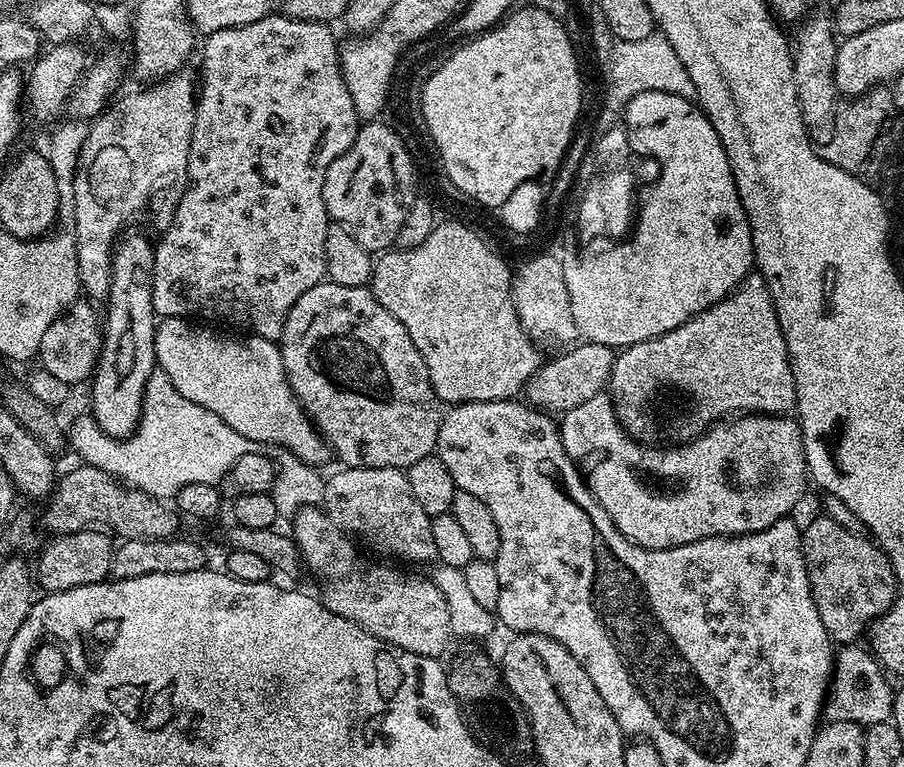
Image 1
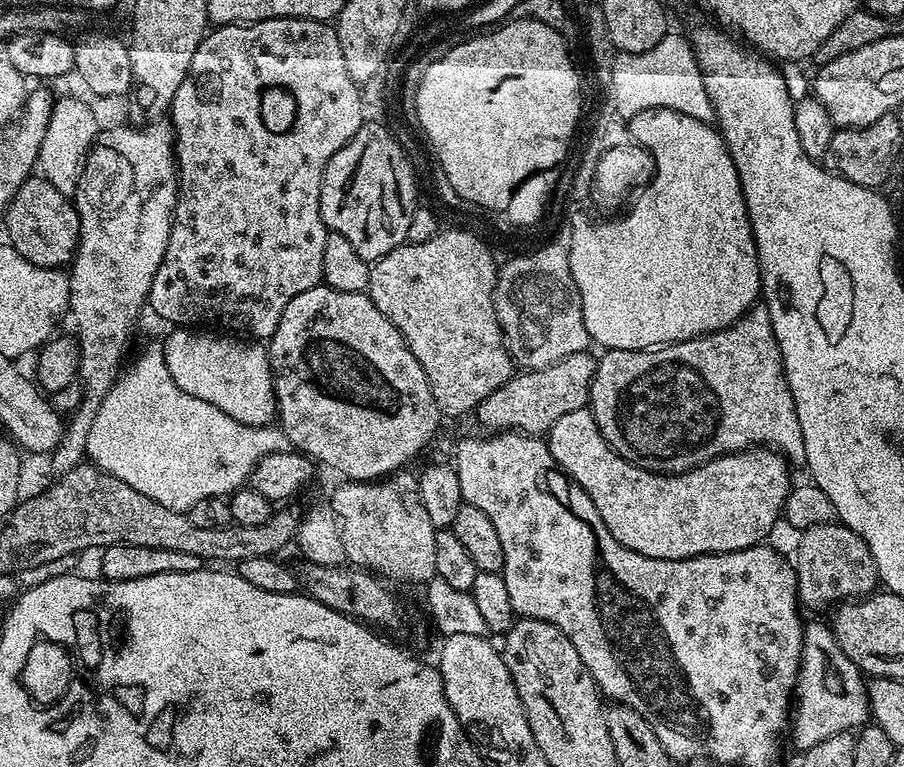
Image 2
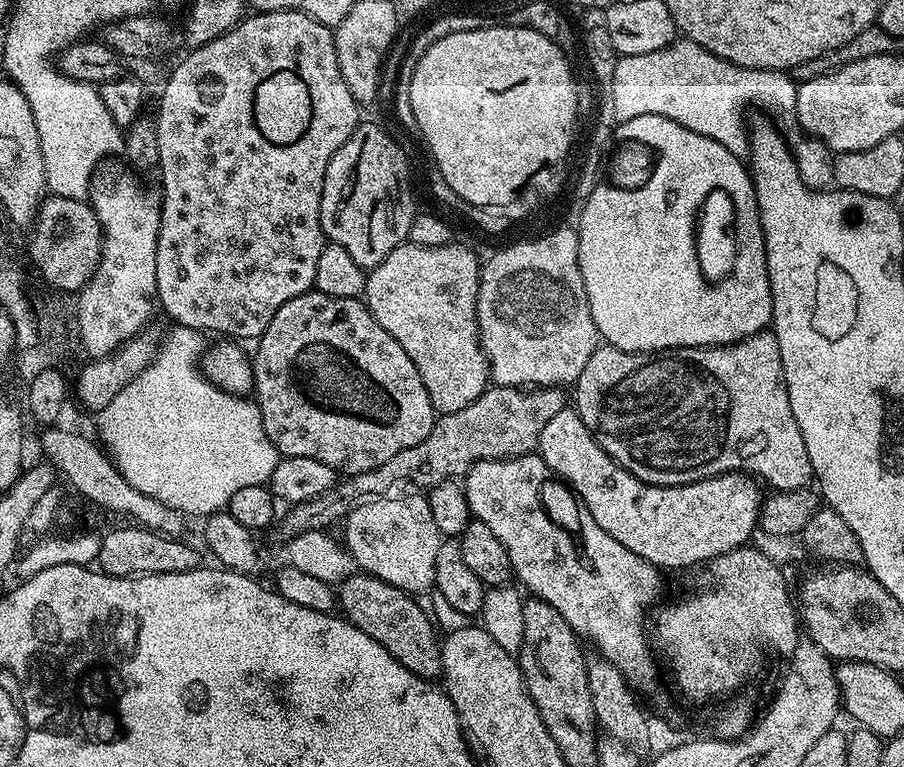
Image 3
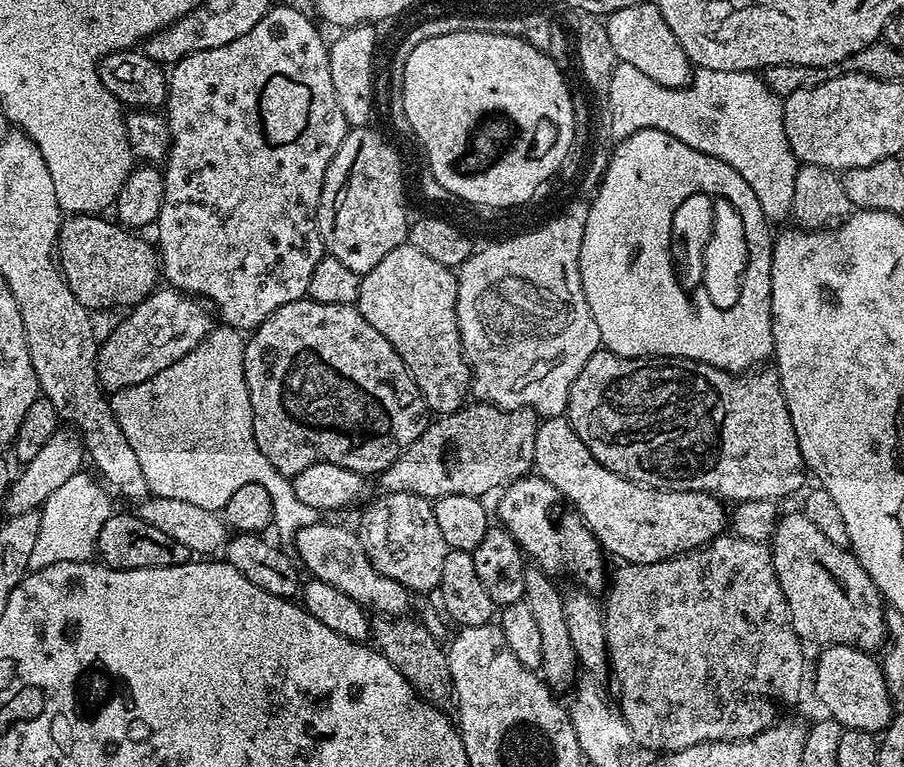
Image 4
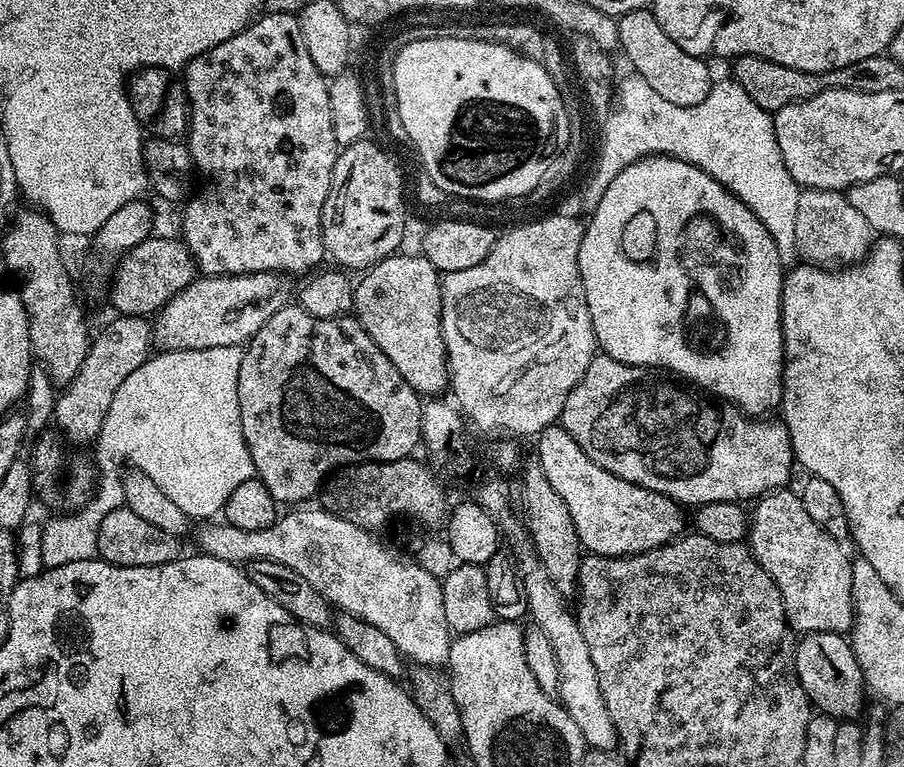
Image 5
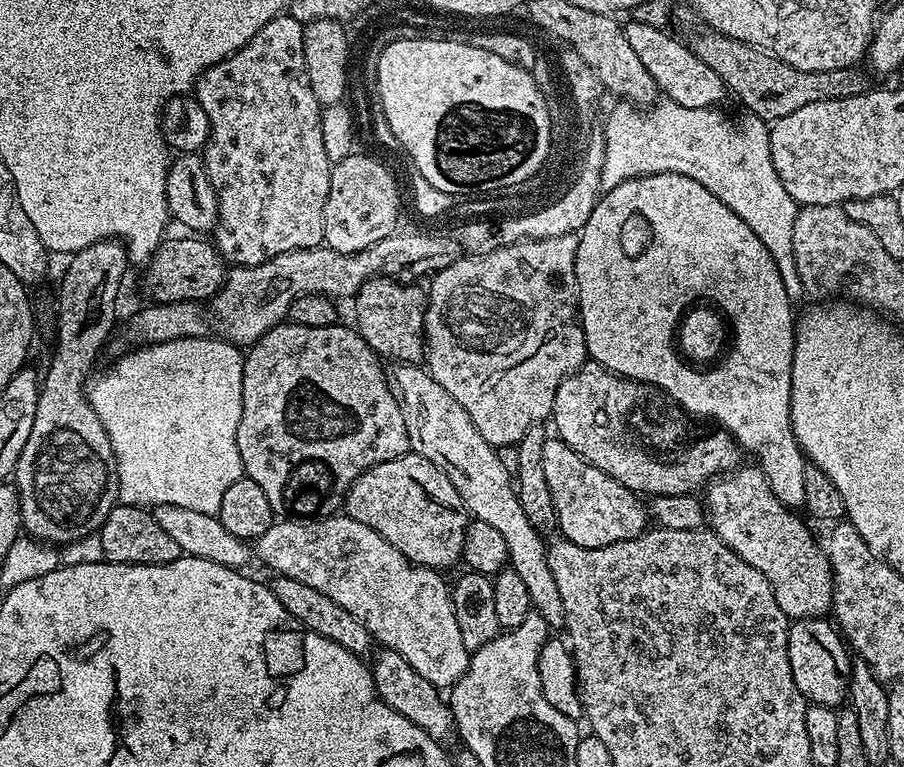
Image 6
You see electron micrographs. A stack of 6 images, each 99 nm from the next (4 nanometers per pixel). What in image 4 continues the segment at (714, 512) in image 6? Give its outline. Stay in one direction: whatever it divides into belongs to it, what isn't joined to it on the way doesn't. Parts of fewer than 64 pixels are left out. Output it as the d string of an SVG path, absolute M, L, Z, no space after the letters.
M803 510L788 512L785 516L783 513L777 519L776 531L771 536L770 547L772 565L778 574L782 594L786 594L790 622L801 641L809 645L816 644L815 646L845 644L851 648L860 648L869 654L885 647L888 635L886 601L880 595L878 586L874 586L870 574L866 574L866 570L851 550L845 545L830 542L830 538L826 538L826 534L822 534L822 530L818 530L818 526L814 526L814 522L806 518Z

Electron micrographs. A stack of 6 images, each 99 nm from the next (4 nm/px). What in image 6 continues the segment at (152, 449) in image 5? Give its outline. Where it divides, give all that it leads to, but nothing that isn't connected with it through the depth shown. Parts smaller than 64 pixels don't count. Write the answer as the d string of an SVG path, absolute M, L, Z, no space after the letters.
M178 338L164 340L160 344L145 344L133 347L129 356L124 356L105 376L97 375L87 389L88 403L92 405L94 414L106 426L106 434L110 438L110 446L114 446L116 455L116 469L120 483L119 503L126 500L146 500L150 506L169 504L170 506L186 506L186 510L198 510L201 514L217 515L222 506L222 494L226 494L226 486L238 482L244 475L242 458L238 454L236 435L238 422L242 418L242 370L244 369L245 353L237 345L223 339L205 338Z

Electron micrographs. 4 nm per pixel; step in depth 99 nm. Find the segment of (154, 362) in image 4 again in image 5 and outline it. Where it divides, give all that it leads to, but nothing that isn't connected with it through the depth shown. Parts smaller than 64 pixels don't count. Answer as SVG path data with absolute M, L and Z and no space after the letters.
M247 272L245 276L206 276L201 275L193 280L186 290L174 294L166 306L162 306L155 313L151 321L152 343L160 352L181 352L182 350L206 350L218 346L247 345L258 330L278 310L282 310L289 303L288 284L283 275L278 272Z

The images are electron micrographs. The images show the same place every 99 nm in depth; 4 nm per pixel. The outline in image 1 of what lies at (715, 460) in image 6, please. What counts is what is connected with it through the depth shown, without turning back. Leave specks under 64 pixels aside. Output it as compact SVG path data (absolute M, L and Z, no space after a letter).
M759 271L749 272L739 286L726 298L722 298L714 306L706 311L699 312L694 318L690 318L682 326L670 330L661 336L650 338L646 342L630 344L617 355L616 362L612 367L612 377L608 380L607 391L612 397L612 405L616 411L618 422L623 426L631 439L645 446L679 446L701 436L707 428L723 421L725 418L735 417L737 414L763 414L765 416L783 416L791 413L796 406L796 387L794 386L794 374L792 373L792 360L788 357L786 338L782 334L782 326L776 317L776 303L772 301L770 290L766 286L764 277Z

